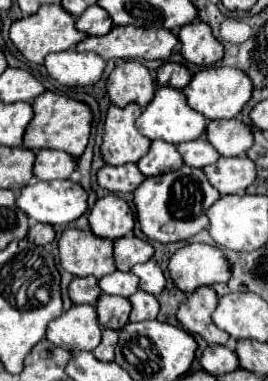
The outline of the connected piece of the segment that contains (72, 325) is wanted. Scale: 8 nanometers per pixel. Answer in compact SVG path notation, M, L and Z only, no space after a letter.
M74 304L46 328L46 338L68 352L94 350L100 344L100 334L96 308L90 304Z

